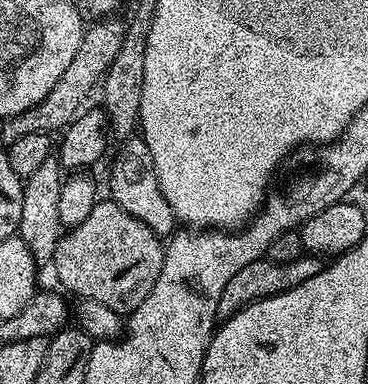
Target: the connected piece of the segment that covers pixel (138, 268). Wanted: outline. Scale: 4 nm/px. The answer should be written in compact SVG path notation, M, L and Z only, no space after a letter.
M114 201L106 202L96 202L93 213L89 213L89 217L81 221L81 225L70 228L60 238L56 245L53 268L55 267L55 275L59 278L58 286L64 292L72 291L79 299L101 301L101 305L109 305L109 309L130 313L137 309L137 305L141 305L141 301L145 301L145 297L149 297L149 289L153 289L161 273L165 243L160 236L154 235L148 227L141 225L137 217L125 213L121 205Z

